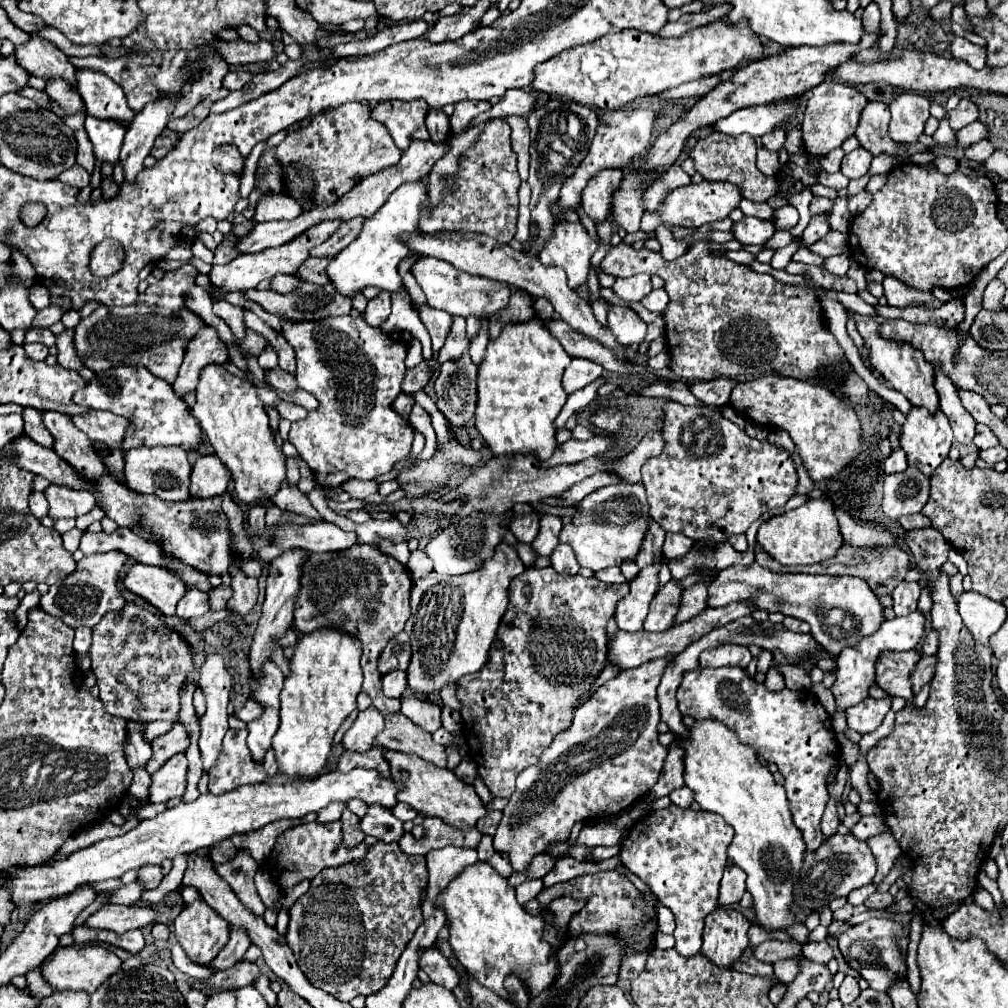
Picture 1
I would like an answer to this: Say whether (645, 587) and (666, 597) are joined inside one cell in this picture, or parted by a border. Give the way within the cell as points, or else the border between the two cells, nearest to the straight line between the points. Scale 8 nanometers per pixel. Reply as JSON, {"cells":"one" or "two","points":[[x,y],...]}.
{"cells":"two","points":[[644,630],[644,622],[647,618],[647,615],[649,614],[651,601],[653,600],[653,597],[657,594],[660,585]]}

